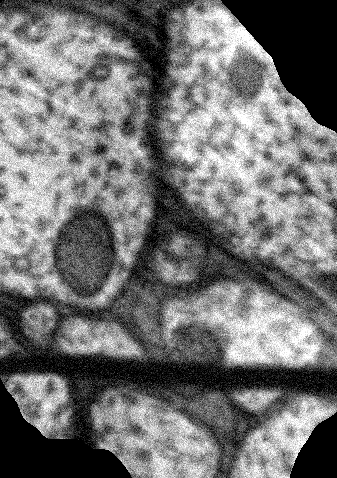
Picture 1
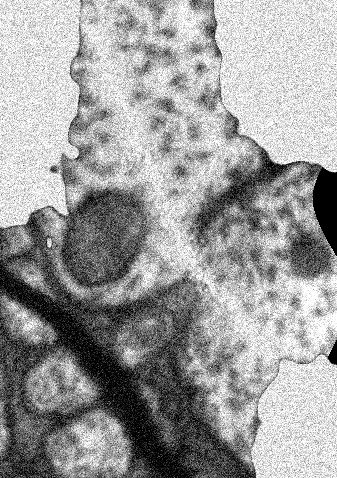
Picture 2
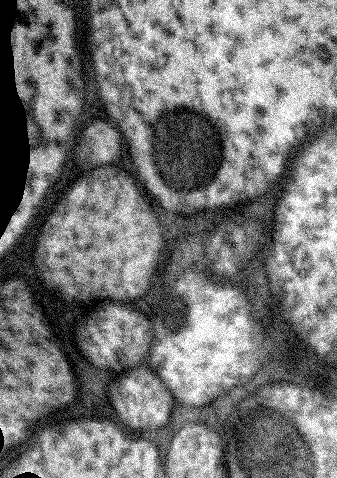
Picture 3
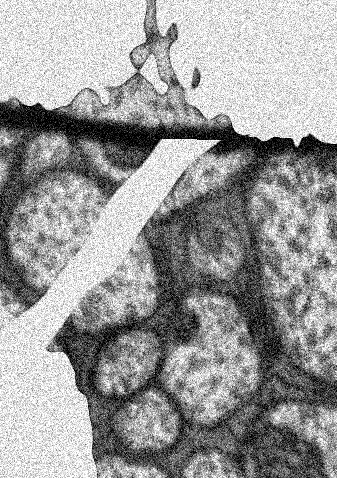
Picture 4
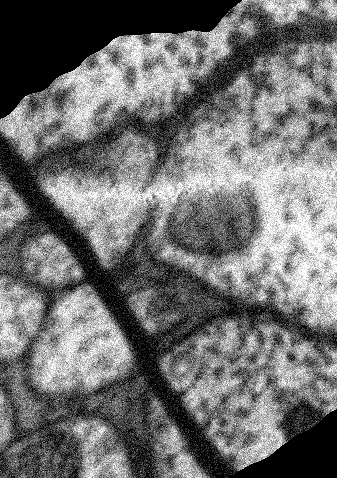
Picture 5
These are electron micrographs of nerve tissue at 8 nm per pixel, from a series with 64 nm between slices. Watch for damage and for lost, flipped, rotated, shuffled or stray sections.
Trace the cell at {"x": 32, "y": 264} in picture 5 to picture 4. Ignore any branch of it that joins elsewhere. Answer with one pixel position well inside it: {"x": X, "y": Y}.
{"x": 129, "y": 366}

